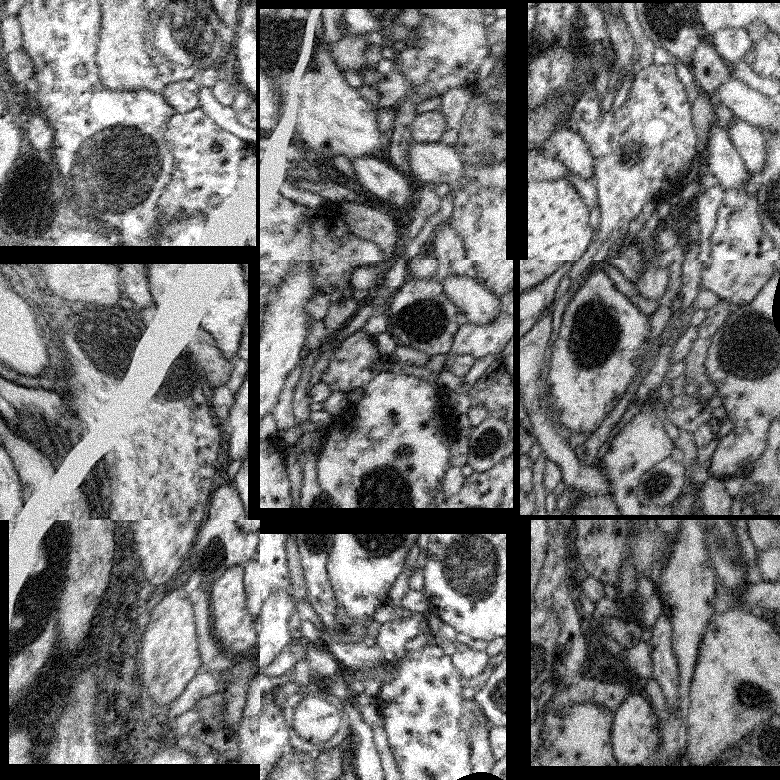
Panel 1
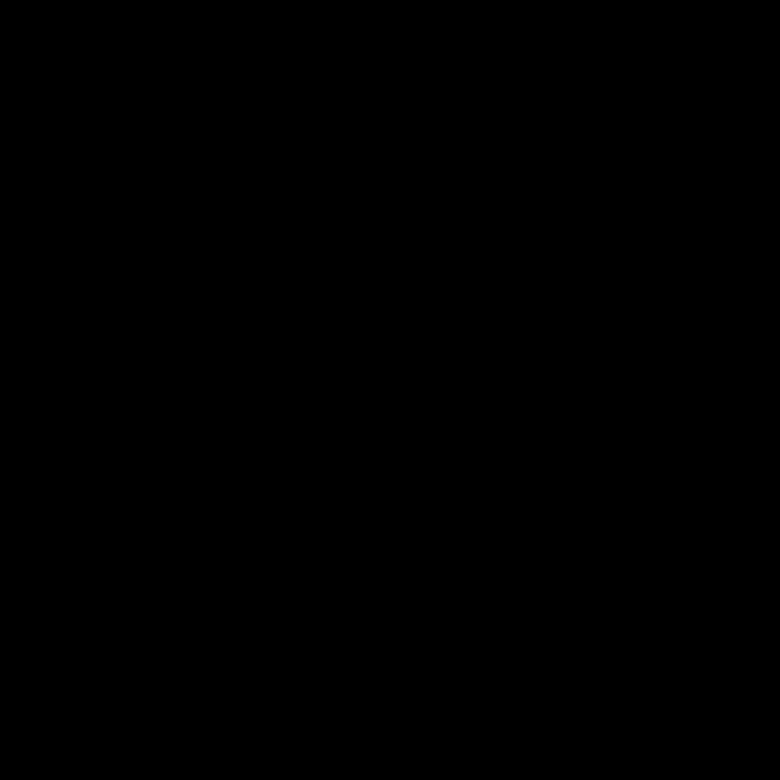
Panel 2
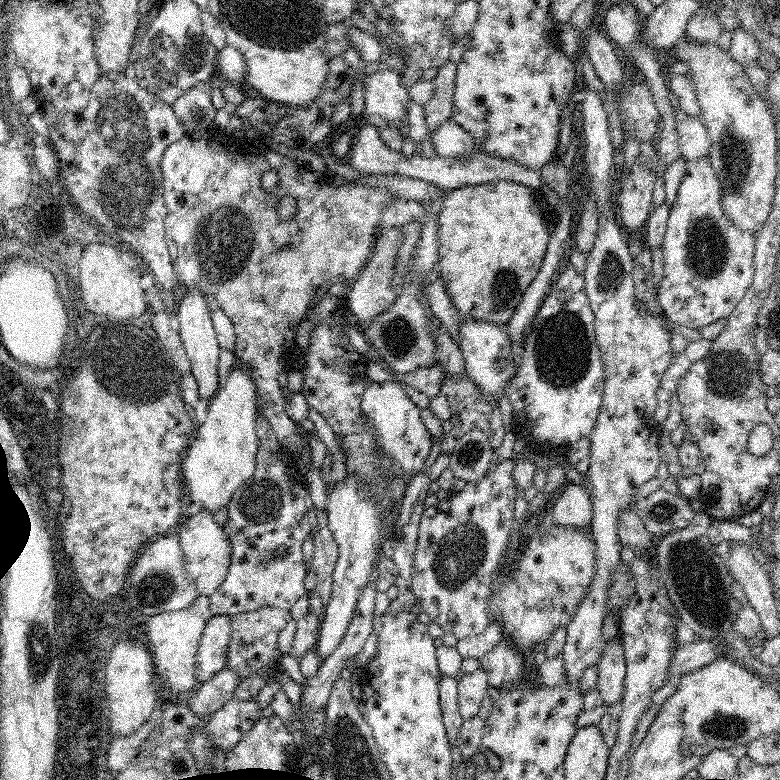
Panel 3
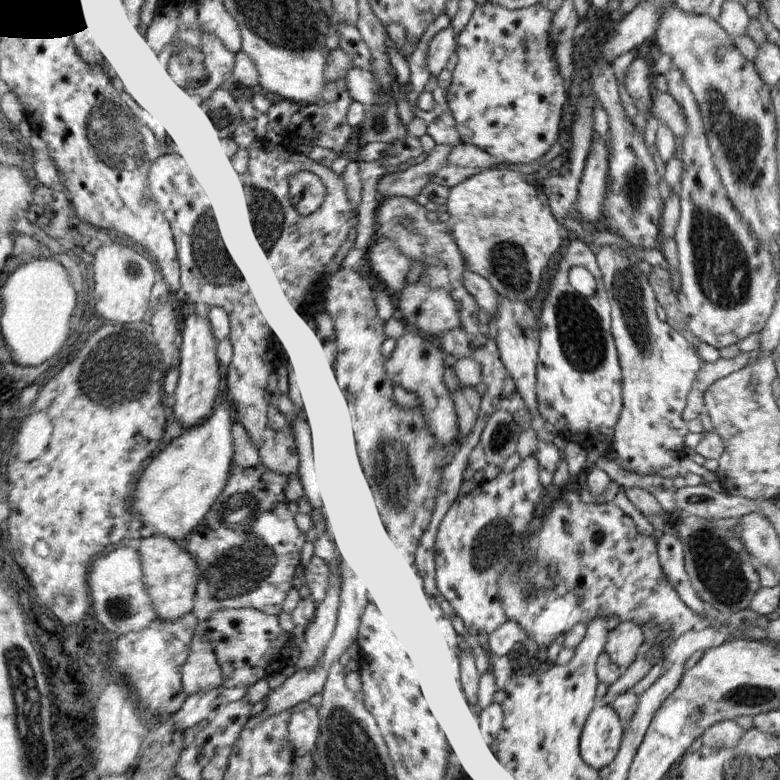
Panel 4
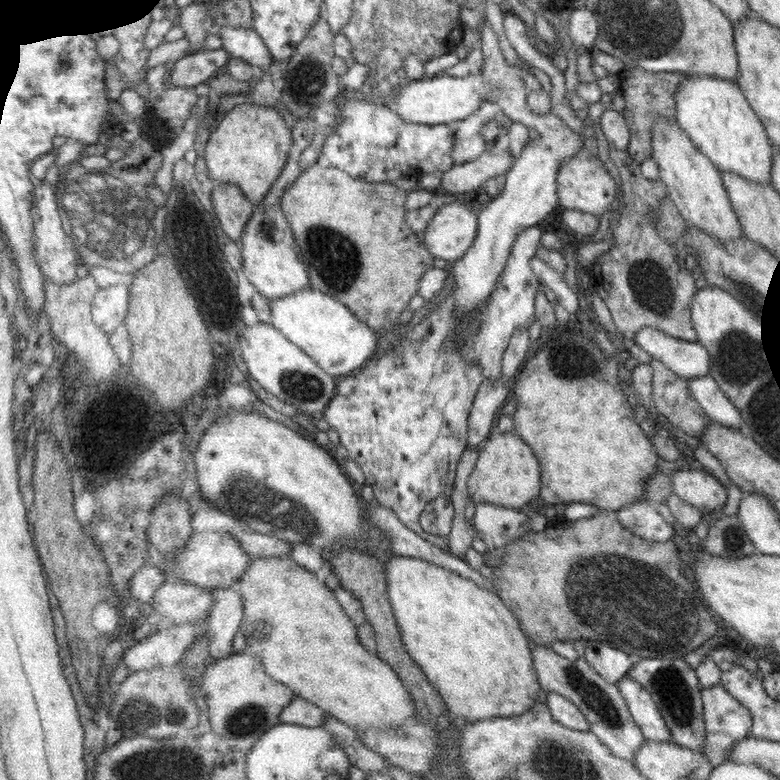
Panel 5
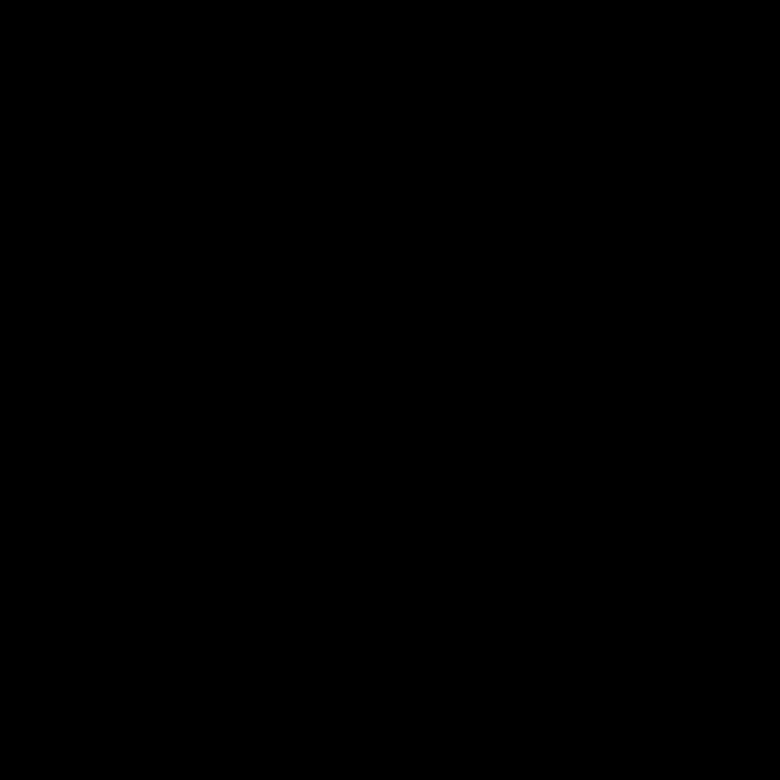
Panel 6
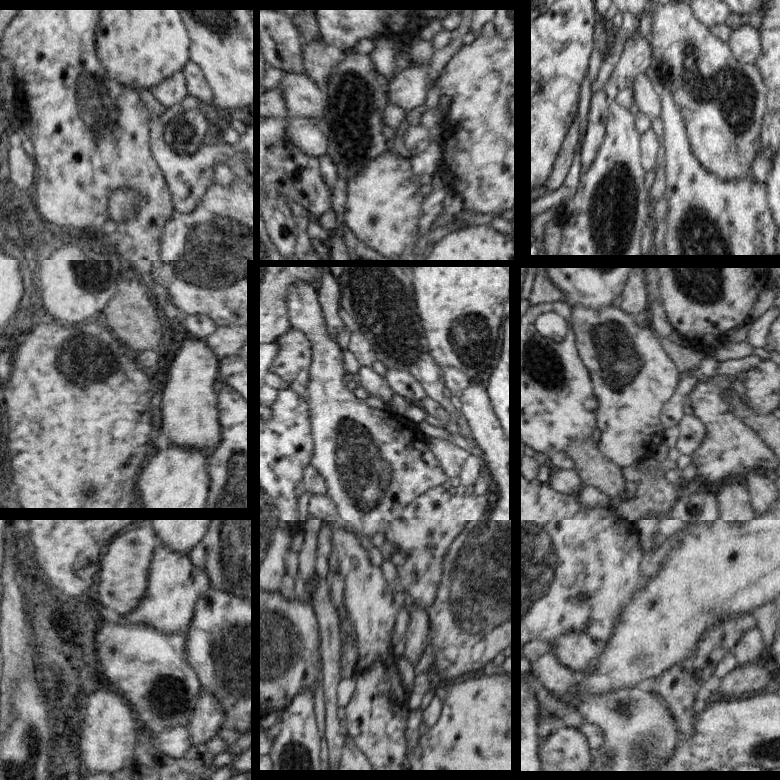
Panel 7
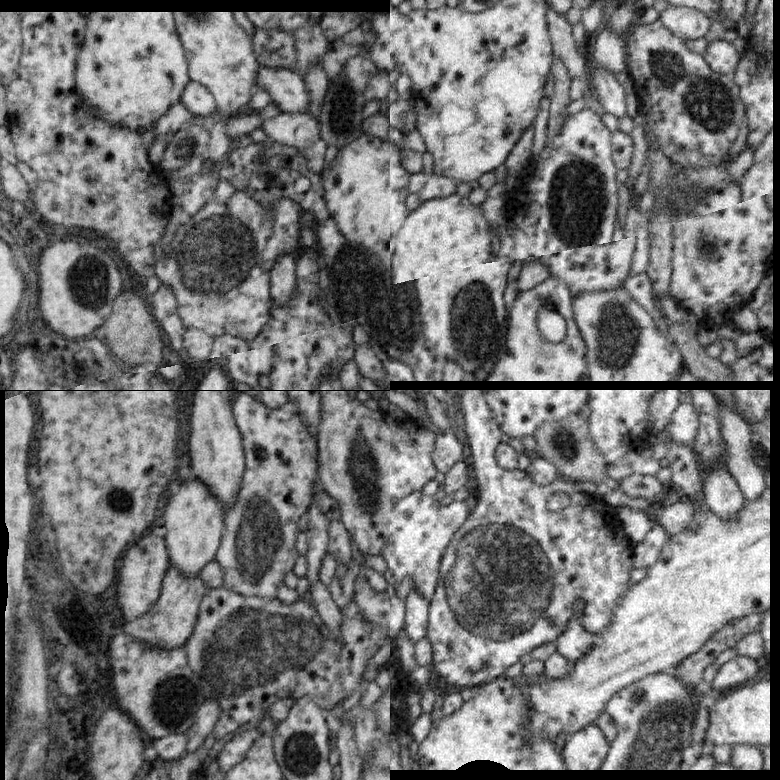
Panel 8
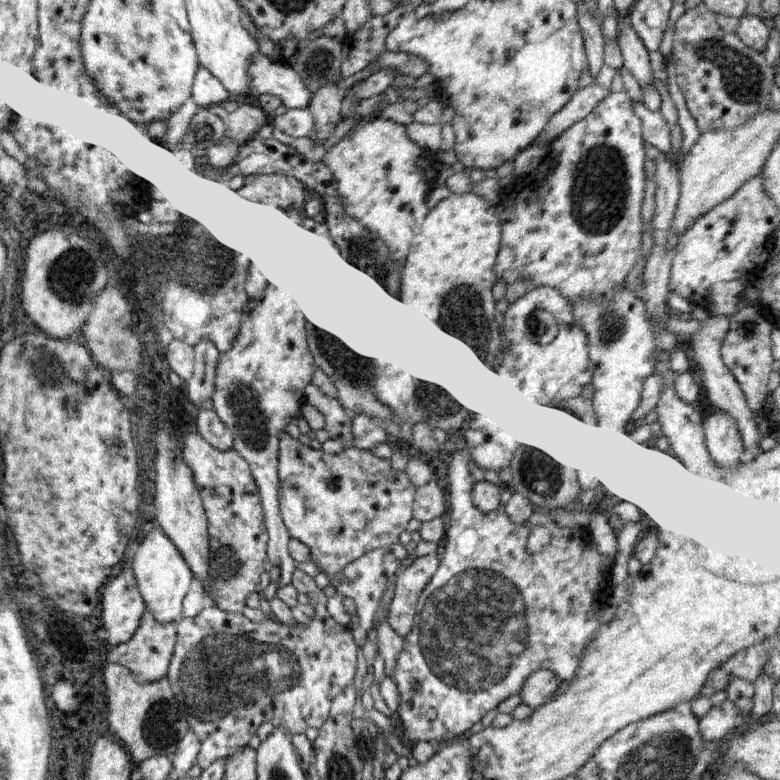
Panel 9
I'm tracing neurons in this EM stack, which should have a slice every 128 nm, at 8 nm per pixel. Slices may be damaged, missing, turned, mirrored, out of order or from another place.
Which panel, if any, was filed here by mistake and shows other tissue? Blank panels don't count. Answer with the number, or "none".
5

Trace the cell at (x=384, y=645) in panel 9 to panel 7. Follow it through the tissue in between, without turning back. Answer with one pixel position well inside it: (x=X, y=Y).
(x=418, y=630)

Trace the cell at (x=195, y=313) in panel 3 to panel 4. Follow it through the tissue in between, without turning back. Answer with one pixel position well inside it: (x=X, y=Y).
(x=200, y=382)

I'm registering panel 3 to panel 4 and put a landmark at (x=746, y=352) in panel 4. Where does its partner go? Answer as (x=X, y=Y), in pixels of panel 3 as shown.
(x=717, y=337)

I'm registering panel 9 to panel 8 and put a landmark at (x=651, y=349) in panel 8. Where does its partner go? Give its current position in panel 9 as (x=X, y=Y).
(x=651, y=328)

